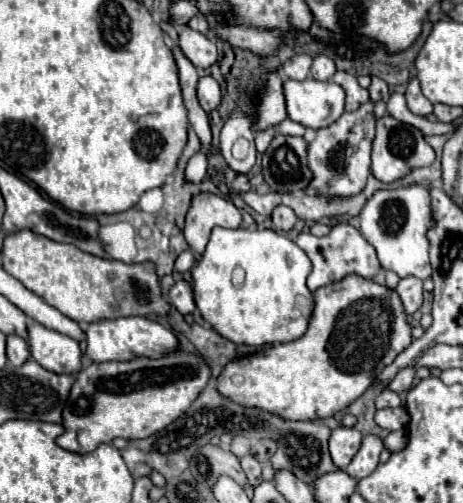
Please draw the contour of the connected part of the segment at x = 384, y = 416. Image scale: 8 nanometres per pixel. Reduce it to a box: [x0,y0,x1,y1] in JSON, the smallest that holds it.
[376,406,410,430]

